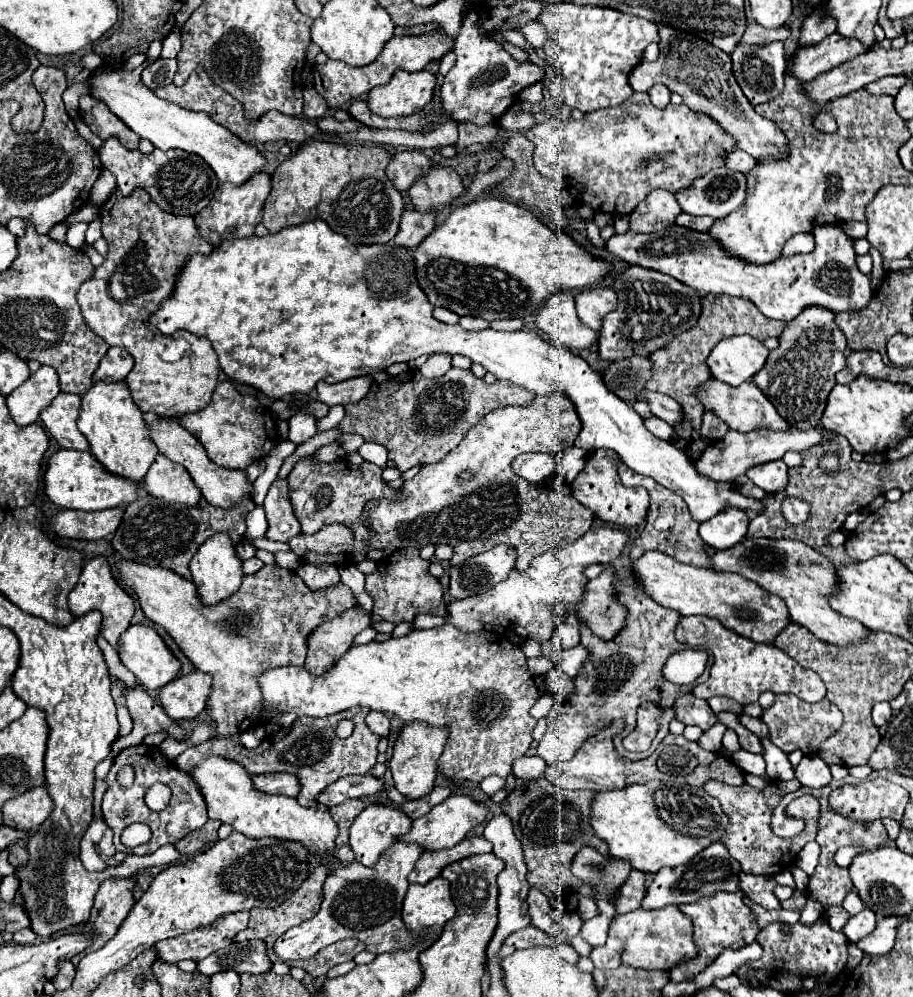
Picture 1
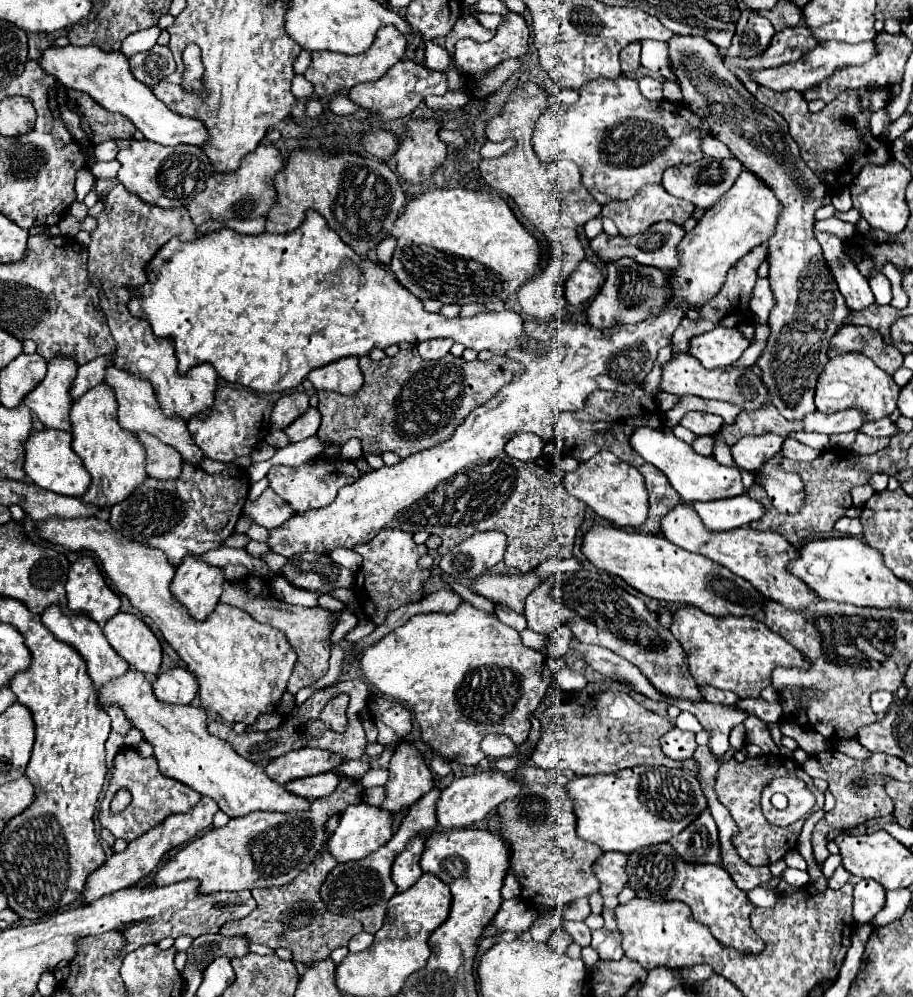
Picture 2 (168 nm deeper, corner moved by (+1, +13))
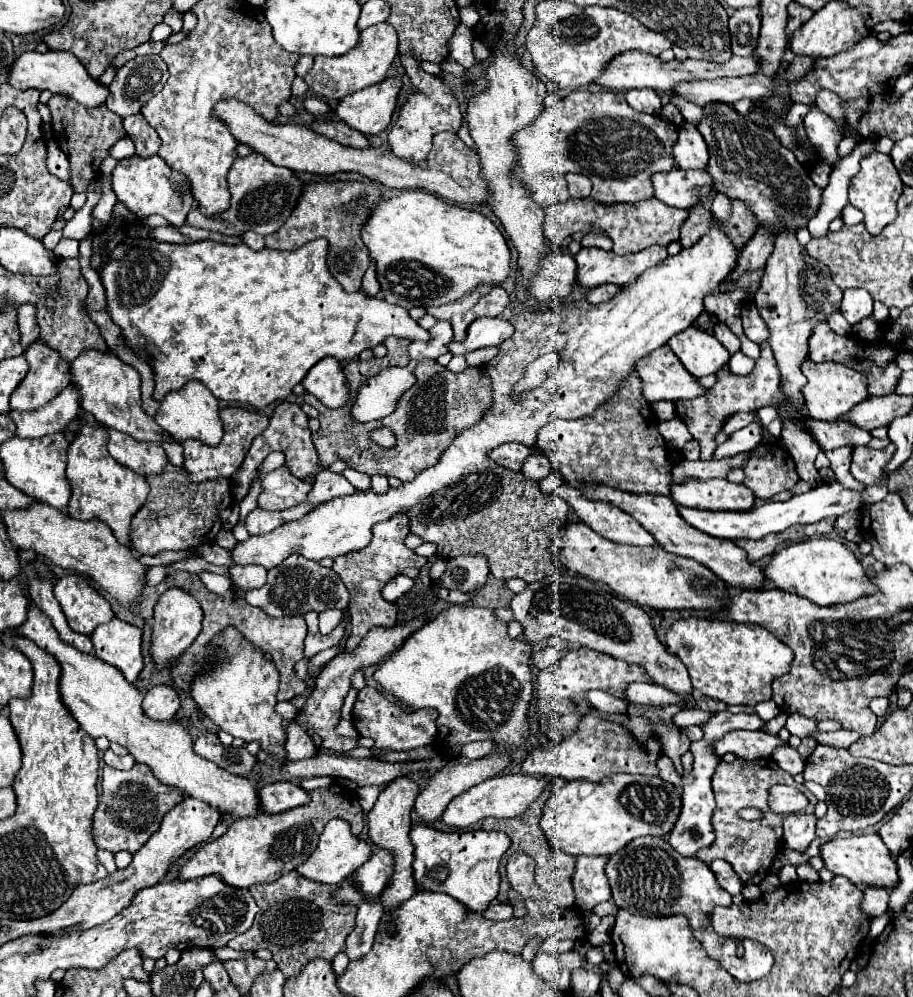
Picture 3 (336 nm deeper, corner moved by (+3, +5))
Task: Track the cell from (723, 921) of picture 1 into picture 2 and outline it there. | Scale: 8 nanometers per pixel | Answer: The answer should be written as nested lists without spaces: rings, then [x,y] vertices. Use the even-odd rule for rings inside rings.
[[[662,844],[650,846],[650,850],[638,850],[638,854],[628,854],[626,872],[628,886],[636,890],[638,898],[680,900],[692,908],[698,922],[708,926],[710,932],[718,936],[718,942],[736,950],[762,950],[762,940],[750,926],[750,914],[756,906],[722,866],[686,866],[686,862],[682,862],[678,854],[670,850],[670,844]]]

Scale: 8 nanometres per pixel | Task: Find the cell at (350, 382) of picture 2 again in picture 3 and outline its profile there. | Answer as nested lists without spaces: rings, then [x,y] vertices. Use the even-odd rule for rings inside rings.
[[[326,356],[320,362],[316,362],[302,380],[302,386],[328,408],[344,406],[348,402],[342,366],[336,358]]]

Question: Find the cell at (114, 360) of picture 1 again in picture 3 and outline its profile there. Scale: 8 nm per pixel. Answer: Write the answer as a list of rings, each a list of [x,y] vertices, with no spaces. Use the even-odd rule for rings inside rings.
[[[68,386],[56,398],[52,398],[46,406],[40,406],[36,410],[28,410],[28,412],[10,410],[8,416],[16,424],[18,438],[42,438],[46,434],[62,432],[64,426],[72,418],[76,418],[78,410],[80,408],[78,408],[76,390],[72,390],[72,386]]]

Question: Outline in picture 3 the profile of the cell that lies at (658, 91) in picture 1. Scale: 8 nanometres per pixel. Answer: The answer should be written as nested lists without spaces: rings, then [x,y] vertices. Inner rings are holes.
[[[640,88],[640,90],[628,90],[624,94],[626,102],[638,110],[638,112],[646,112],[646,114],[660,114],[660,96],[656,90],[648,90],[648,88]]]

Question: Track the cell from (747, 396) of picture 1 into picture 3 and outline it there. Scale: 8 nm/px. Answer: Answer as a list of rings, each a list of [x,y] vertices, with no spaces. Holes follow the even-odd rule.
[[[660,346],[634,364],[642,380],[642,394],[648,402],[688,400],[704,394],[694,376],[690,376],[670,346]]]

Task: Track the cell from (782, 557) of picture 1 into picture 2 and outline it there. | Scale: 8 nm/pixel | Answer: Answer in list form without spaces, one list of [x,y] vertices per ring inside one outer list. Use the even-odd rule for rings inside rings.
[[[678,504],[674,510],[670,510],[662,518],[662,534],[666,540],[674,542],[676,546],[688,552],[702,554],[714,560],[716,564],[726,566],[736,576],[742,576],[744,580],[748,580],[768,600],[774,600],[790,610],[806,610],[810,604],[820,600],[818,594],[810,590],[804,580],[800,580],[788,570],[788,562],[798,558],[798,548],[792,546],[782,534],[758,532],[758,530],[752,530],[750,526],[742,526],[728,532],[712,532],[712,530],[706,530],[706,526],[702,524],[694,508],[688,504]]]

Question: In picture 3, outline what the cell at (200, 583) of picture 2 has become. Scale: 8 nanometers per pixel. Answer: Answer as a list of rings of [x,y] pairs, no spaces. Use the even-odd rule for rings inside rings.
[[[168,590],[160,596],[158,604],[154,606],[154,616],[152,616],[150,654],[152,654],[152,660],[154,660],[154,670],[168,668],[174,660],[180,658],[180,654],[200,634],[200,628],[202,628],[200,622],[202,622],[200,604],[190,594],[184,594],[184,590]]]

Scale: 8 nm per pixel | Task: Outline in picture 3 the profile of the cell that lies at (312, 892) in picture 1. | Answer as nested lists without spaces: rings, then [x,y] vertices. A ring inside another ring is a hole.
[[[292,872],[274,882],[250,886],[250,894],[254,896],[260,912],[256,914],[252,928],[232,938],[228,946],[234,950],[270,950],[274,962],[278,964],[278,970],[284,976],[300,974],[302,966],[312,958],[332,960],[338,952],[344,952],[346,936],[356,926],[356,906],[336,902],[332,898],[336,890],[336,886],[314,884],[306,878],[296,878]],[[302,904],[312,904],[314,908]]]

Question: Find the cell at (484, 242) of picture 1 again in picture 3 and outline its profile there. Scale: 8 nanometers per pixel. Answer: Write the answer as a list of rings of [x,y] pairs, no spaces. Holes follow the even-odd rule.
[[[404,190],[392,198],[382,198],[360,230],[360,238],[376,262],[376,278],[380,282],[378,298],[406,310],[412,306],[426,308],[454,302],[478,284],[502,284],[510,274],[510,250],[498,228],[486,216],[454,206],[426,190]]]

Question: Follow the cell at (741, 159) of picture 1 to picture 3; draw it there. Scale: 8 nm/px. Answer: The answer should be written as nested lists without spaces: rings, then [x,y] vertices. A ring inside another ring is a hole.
[[[684,124],[678,130],[678,140],[674,144],[674,164],[682,170],[704,170],[708,164],[708,148],[696,126]]]

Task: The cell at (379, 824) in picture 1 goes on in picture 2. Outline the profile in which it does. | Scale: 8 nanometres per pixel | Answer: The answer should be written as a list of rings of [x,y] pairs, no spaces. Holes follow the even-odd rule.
[[[366,802],[352,804],[342,812],[342,820],[328,840],[328,850],[338,862],[366,858],[370,852],[378,850],[392,838],[392,824],[394,824],[394,814],[390,810],[384,808],[380,810],[378,806],[370,806]]]

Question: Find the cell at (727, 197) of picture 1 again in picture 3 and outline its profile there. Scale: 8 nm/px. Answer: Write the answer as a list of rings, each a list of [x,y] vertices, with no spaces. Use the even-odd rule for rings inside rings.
[[[670,170],[652,176],[654,196],[672,208],[690,210],[712,190],[706,170]]]

